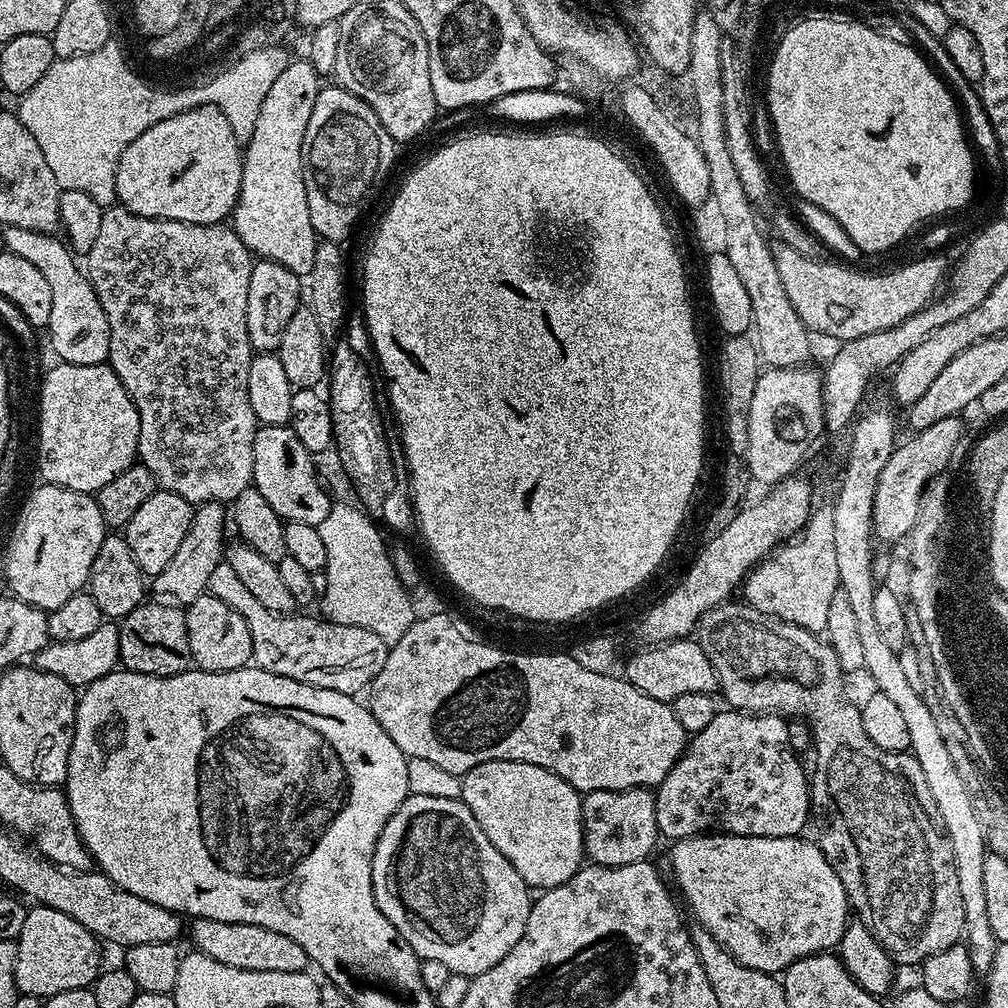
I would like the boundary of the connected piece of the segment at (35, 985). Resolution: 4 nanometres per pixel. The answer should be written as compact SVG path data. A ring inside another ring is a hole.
M43 906L28 908L26 922L14 941L14 982L21 996L34 994L49 997L66 990L91 989L102 971L100 965L101 941L82 922L74 922L70 914Z

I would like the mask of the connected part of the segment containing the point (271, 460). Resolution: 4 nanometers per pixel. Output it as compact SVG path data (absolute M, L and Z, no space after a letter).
M288 424L257 427L252 483L285 522L293 520L318 526L322 518L330 514L334 500L333 497L328 497L327 490L320 485L320 480L316 477L316 464L312 460L315 460L313 453L308 452Z

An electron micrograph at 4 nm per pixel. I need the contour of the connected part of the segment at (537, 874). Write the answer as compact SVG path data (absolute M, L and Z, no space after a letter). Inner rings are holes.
M491 760L465 772L459 784L459 799L464 801L470 814L474 814L486 838L490 838L490 842L494 842L497 850L508 859L510 866L514 866L514 870L522 874L529 889L547 890L565 884L571 876L580 871L582 861L585 859L584 823L580 813L582 796L565 780L558 778L558 774L542 766L534 766L530 762Z

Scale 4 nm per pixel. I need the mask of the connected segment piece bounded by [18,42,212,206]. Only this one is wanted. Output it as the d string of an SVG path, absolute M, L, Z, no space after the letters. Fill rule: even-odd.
M110 42L102 50L52 63L42 82L19 97L18 115L42 146L61 189L82 190L94 202L112 206L117 203L116 171L126 146L138 134L146 134L150 126L178 114L176 108L190 110L188 104L197 108L202 106L200 100L208 104L208 96L212 96L208 88L204 92L178 92L174 86L155 88L147 84L128 65L116 42Z

